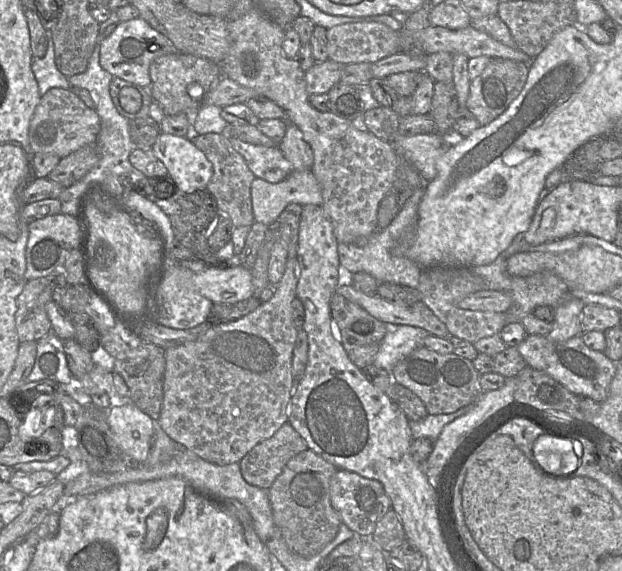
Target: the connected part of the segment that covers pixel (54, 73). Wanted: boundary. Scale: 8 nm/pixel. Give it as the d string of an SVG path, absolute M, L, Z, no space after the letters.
M47 31L47 39L48 47L46 54L41 58L33 58L31 64L41 95L51 88L71 89L68 78L56 66L51 31Z

